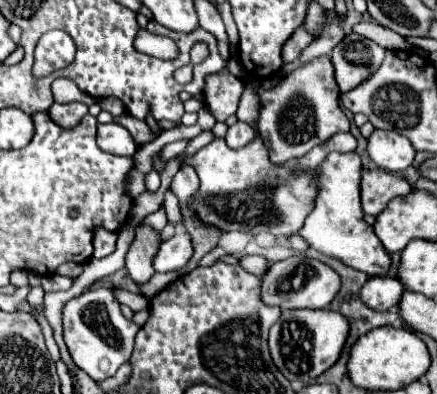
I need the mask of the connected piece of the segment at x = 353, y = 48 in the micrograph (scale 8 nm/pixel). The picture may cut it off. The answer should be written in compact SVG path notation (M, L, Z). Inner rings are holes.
M359 34L345 36L331 54L331 62L335 68L335 80L341 92L349 92L357 88L357 84L365 82L385 58L385 48L377 46L373 40L367 40Z

